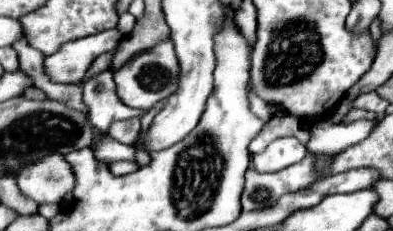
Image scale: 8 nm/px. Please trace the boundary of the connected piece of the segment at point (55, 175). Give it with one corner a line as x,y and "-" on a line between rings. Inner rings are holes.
49,155
41,163
29,163
17,175
21,193
33,199
37,205
59,203
63,195
75,187
73,169
65,163
65,155

